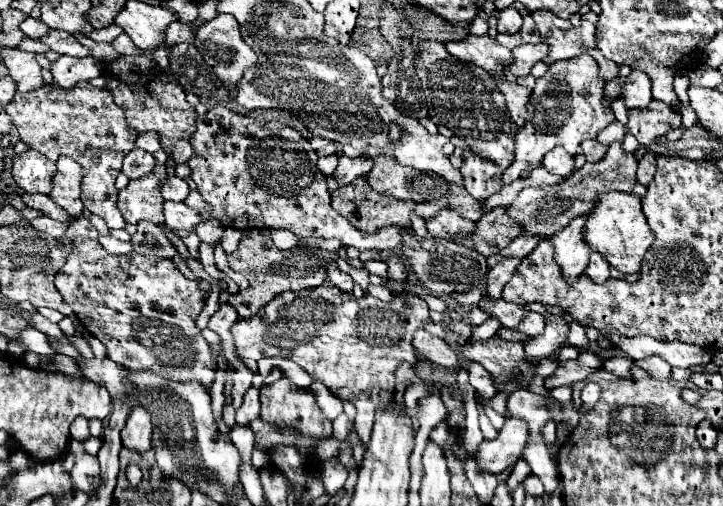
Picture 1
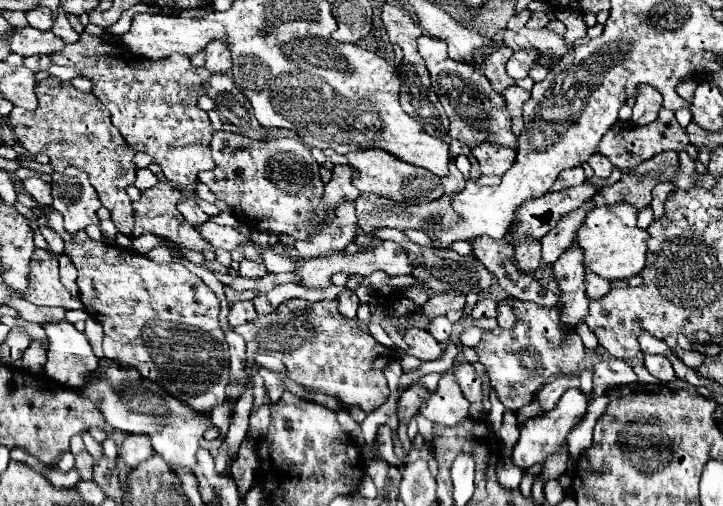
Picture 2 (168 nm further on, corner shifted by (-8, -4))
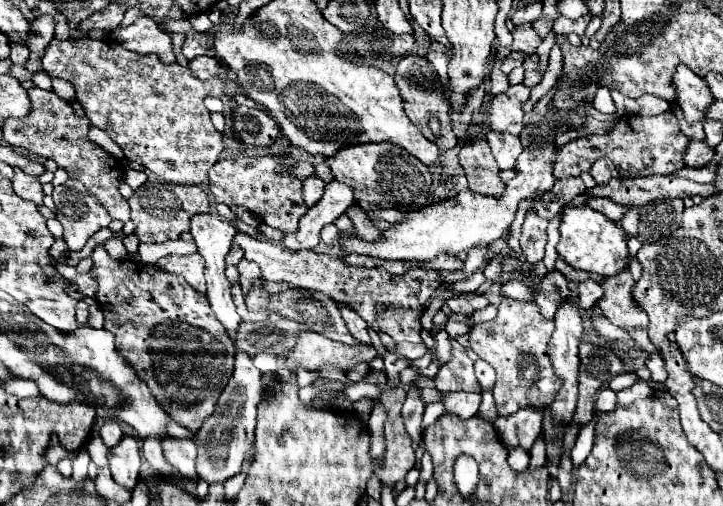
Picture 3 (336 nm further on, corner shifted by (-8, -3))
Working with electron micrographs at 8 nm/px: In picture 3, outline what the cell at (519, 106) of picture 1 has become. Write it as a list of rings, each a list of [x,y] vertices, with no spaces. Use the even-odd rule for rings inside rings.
[[[514,85],[506,93],[492,97],[490,101],[490,129],[492,131],[508,131],[512,135],[520,135],[522,131],[522,103],[528,99],[530,89],[524,85]]]

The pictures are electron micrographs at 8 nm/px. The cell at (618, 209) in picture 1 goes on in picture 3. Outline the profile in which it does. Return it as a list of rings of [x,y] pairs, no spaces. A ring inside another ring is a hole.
[[[564,207],[560,223],[560,241],[556,245],[556,251],[570,267],[598,273],[602,277],[618,275],[630,259],[624,229],[590,207]]]

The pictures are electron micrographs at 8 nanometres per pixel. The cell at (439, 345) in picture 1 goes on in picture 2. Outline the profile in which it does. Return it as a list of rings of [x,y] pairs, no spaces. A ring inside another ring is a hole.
[[[410,328],[406,332],[404,340],[408,344],[408,354],[420,358],[422,362],[426,362],[426,360],[438,360],[444,354],[442,344],[436,342],[428,330]]]

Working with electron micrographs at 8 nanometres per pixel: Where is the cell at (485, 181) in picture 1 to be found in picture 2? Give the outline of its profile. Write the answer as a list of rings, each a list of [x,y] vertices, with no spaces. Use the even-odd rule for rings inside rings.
[[[478,144],[476,148],[472,148],[472,156],[478,160],[482,174],[502,176],[504,172],[508,172],[508,168],[512,168],[516,152],[496,144]]]

